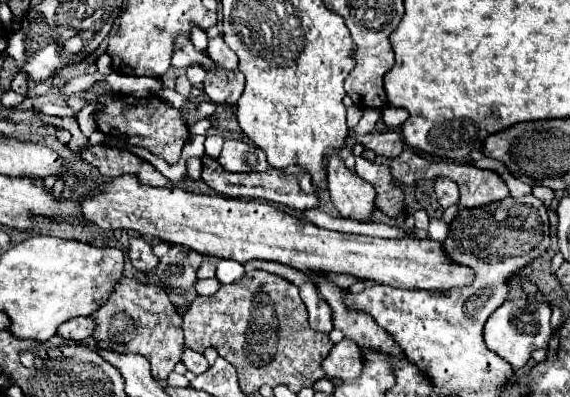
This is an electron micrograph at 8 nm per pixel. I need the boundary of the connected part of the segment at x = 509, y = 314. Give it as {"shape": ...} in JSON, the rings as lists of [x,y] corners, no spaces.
{"shape":[[[522,299],[506,301],[490,315],[490,319],[484,325],[484,339],[488,349],[500,355],[502,359],[506,359],[514,369],[522,369],[530,361],[536,349],[548,347],[550,337],[552,337],[552,329],[550,329],[548,301],[534,301],[534,303]]]}

